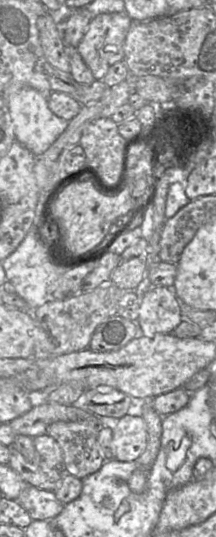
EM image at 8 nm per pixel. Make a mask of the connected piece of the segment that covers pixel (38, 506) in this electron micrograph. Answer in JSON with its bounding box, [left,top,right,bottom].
[16,485,64,521]

